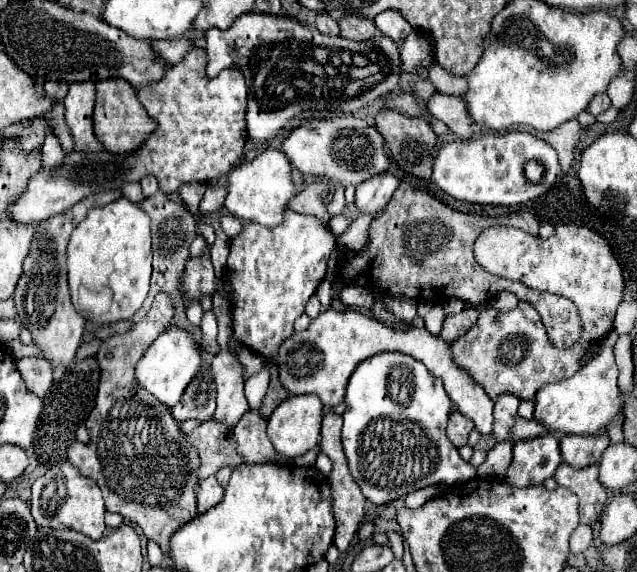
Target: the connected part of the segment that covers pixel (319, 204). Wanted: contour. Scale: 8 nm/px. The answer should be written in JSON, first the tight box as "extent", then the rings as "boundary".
{"extent":[290,181,330,221],"boundary":[[[305,181],[302,192],[296,195],[294,199],[290,199],[290,209],[298,211],[300,214],[318,215],[324,221],[330,219],[322,200],[322,193],[327,186],[323,181],[317,183],[307,183]]]}

